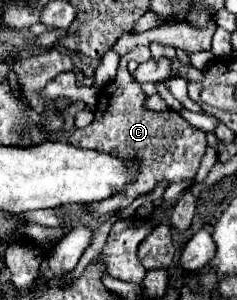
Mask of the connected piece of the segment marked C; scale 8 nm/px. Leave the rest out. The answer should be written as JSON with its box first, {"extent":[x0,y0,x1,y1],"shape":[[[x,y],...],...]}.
{"extent":[68,52,208,216],"shape":[[[130,52],[124,58],[120,58],[116,78],[110,84],[100,88],[94,122],[82,130],[76,130],[68,140],[70,144],[78,148],[118,154],[122,158],[138,158],[142,162],[140,174],[134,184],[130,184],[124,192],[118,192],[108,200],[88,206],[88,210],[96,216],[116,212],[116,210],[130,206],[138,196],[152,192],[160,180],[168,180],[168,182],[192,180],[200,168],[202,156],[206,154],[208,144],[206,144],[206,134],[202,130],[188,124],[176,112],[156,112],[156,110],[146,108],[148,96],[144,94],[142,86],[138,86],[138,82],[130,76],[128,62],[134,60],[142,64],[150,58],[152,58],[150,52]]]}

